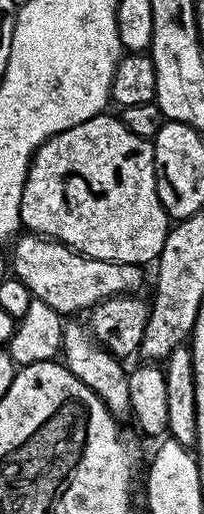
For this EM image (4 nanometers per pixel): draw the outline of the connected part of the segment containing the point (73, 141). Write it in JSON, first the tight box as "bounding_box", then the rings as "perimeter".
{"bounding_box":[20,113,172,264],"perimeter":[[[110,113],[53,135],[30,160],[20,217],[27,232],[55,239],[90,259],[153,264],[172,226],[156,189],[153,142],[136,137]]]}

